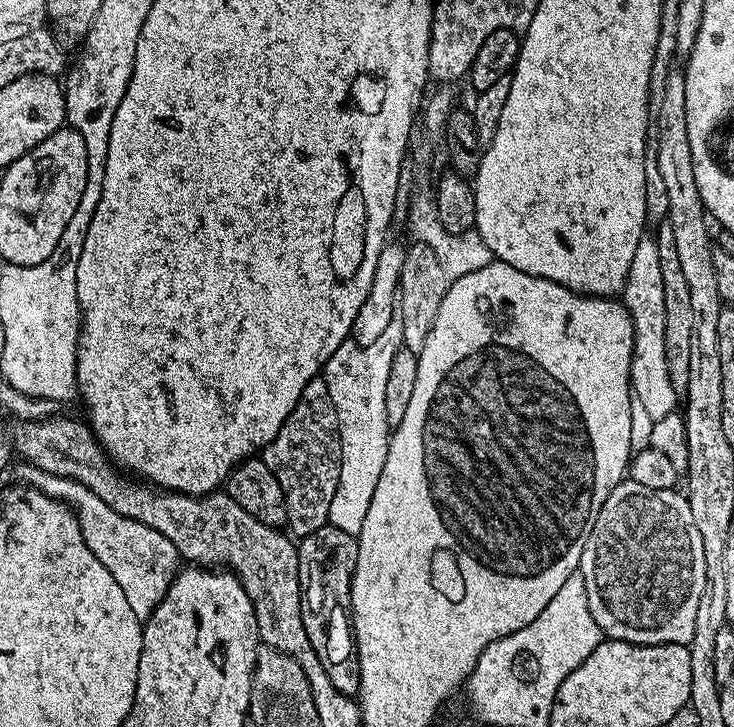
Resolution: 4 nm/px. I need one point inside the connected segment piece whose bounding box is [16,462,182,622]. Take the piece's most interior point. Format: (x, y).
(144, 563)

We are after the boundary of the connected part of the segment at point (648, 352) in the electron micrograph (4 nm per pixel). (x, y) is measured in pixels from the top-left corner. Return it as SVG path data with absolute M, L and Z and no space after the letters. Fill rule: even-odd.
M644 235L634 249L634 259L630 261L630 274L626 274L622 293L624 309L630 314L634 326L634 350L630 362L632 395L635 403L641 404L652 420L661 420L666 415L677 411L678 397L674 382L670 382L668 359L666 358L666 302L662 299L662 266L658 262L658 246L651 235Z

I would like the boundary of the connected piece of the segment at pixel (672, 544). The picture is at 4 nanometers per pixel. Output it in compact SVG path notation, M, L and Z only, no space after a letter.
M625 478L602 502L602 510L598 510L598 518L592 527L590 538L582 550L578 574L586 586L586 598L590 602L590 614L594 614L594 622L598 622L601 633L614 640L625 640L631 644L683 644L687 645L694 638L694 618L698 615L698 600L706 596L704 587L708 584L708 568L710 562L702 552L702 534L698 534L698 526L694 526L694 514L690 514L687 495L677 493L673 489L651 489L639 485L638 482Z

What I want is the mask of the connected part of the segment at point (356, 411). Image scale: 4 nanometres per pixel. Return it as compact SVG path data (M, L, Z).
M396 322L387 328L370 346L361 346L349 338L334 350L326 362L322 379L330 392L340 423L340 477L338 490L334 490L334 502L330 502L328 523L346 534L359 537L362 522L366 522L366 510L370 510L370 498L378 486L382 466L386 466L390 429L386 422L385 391L390 364L402 348L402 326Z

